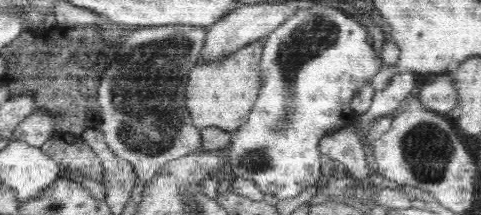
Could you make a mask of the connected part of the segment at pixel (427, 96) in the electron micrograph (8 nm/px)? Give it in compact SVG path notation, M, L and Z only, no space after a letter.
M450 74L437 75L428 84L422 83L416 90L420 106L438 114L450 115L457 107L458 91Z

